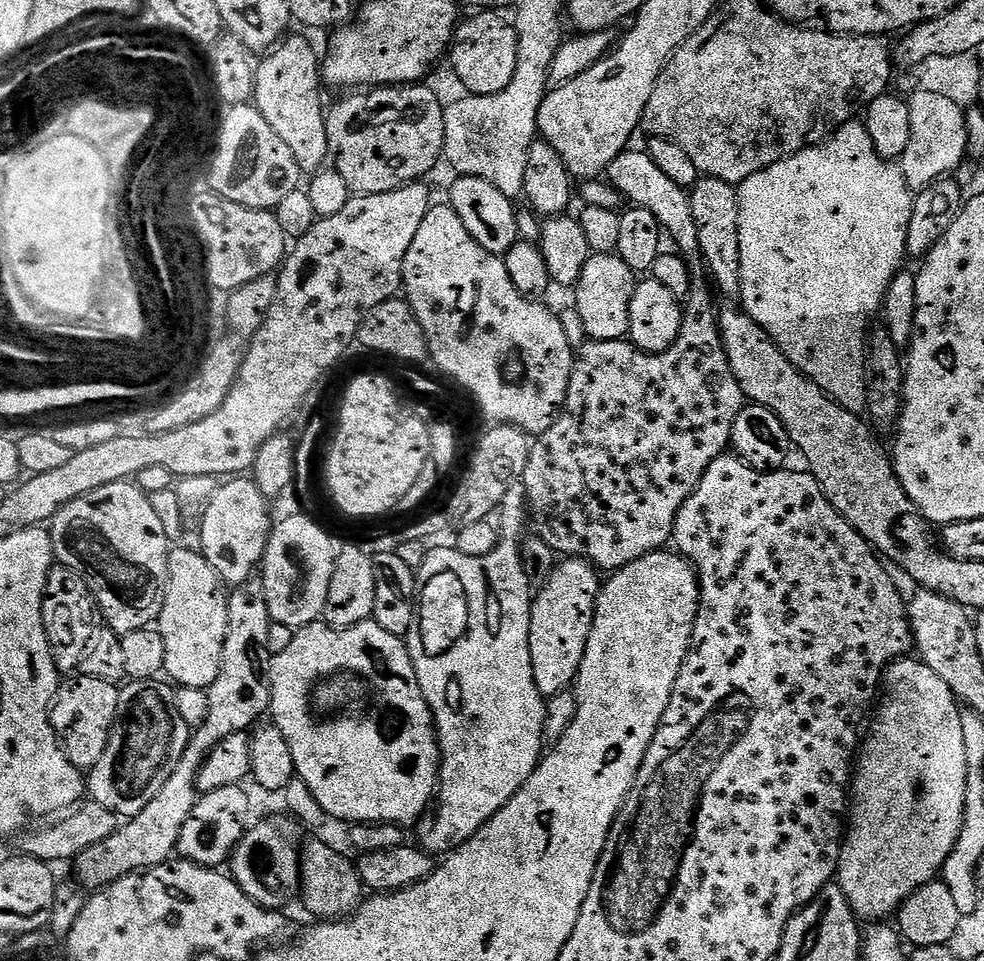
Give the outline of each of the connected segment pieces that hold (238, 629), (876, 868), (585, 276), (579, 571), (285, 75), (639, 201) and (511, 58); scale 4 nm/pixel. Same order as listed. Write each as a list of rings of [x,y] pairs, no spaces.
[[[253,576],[231,591],[228,599],[227,638],[223,648],[223,662],[218,678],[207,689],[210,709],[207,710],[206,721],[193,731],[181,761],[150,805],[119,825],[109,838],[88,847],[75,857],[77,881],[87,889],[100,891],[132,872],[167,863],[173,857],[182,827],[185,826],[200,797],[197,790],[197,774],[206,757],[231,734],[249,731],[271,709],[269,666],[272,655],[268,648],[271,623],[263,577]]]
[[[901,658],[889,664],[888,671],[884,674],[882,681],[882,695],[878,700],[878,707],[875,709],[876,721],[872,724],[872,729],[867,729],[862,740],[862,747],[858,752],[858,759],[854,764],[854,779],[850,784],[850,815],[846,820],[846,831],[842,836],[840,846],[840,867],[836,870],[835,879],[840,885],[842,894],[850,902],[852,911],[856,913],[861,921],[884,922],[888,915],[899,913],[900,905],[910,894],[919,890],[922,886],[932,883],[941,875],[946,858],[954,850],[954,842],[958,842],[958,834],[962,834],[962,822],[964,821],[964,803],[966,802],[966,778],[968,777],[968,767],[966,766],[966,745],[962,738],[962,718],[960,717],[962,708],[956,699],[956,695],[926,666],[919,658]]]
[[[611,252],[593,254],[582,270],[582,278],[574,286],[578,310],[582,323],[586,326],[589,340],[623,340],[630,330],[630,298],[638,283],[637,273],[633,272],[622,258]]]
[[[564,558],[557,563],[546,586],[535,593],[530,622],[530,662],[534,682],[546,698],[569,691],[576,683],[594,622],[601,583],[601,573],[588,561]]]
[[[292,36],[280,41],[275,48],[271,49],[261,59],[258,66],[257,86],[254,97],[254,105],[261,112],[262,117],[270,122],[270,127],[286,142],[294,159],[298,162],[300,171],[304,174],[315,174],[329,163],[328,154],[328,135],[326,126],[328,117],[326,115],[326,103],[320,97],[320,88],[322,89],[322,60],[312,49],[312,44],[304,36]]]
[[[625,150],[610,162],[606,176],[611,184],[617,188],[625,201],[631,202],[635,207],[650,210],[654,218],[658,218],[661,229],[673,240],[675,247],[685,257],[700,256],[700,242],[698,240],[698,226],[694,222],[694,210],[690,206],[690,195],[678,182],[673,182],[663,170],[658,170],[649,158],[647,151],[632,152]]]
[[[480,10],[472,17],[461,19],[456,25],[456,35],[450,45],[452,68],[465,88],[465,93],[476,98],[498,94],[510,86],[514,70],[518,66],[518,34],[516,25],[496,10]]]

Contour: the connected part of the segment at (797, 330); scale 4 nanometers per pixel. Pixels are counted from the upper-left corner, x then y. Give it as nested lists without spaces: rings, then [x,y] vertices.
[[[863,122],[844,124],[836,129],[827,140],[821,140],[818,144],[810,144],[802,151],[774,162],[774,166],[770,166],[767,172],[759,172],[754,174],[752,179],[744,181],[742,194],[738,195],[738,210],[740,211],[738,242],[742,254],[742,290],[738,300],[742,305],[742,311],[750,318],[754,318],[754,322],[758,322],[758,326],[762,326],[766,334],[770,334],[770,338],[779,346],[782,354],[790,358],[792,365],[803,376],[810,377],[823,392],[827,392],[833,400],[854,413],[859,413],[867,402],[869,369],[866,367],[866,333],[869,331],[868,323],[871,322],[875,312],[877,315],[883,309],[886,290],[890,290],[894,278],[905,267],[904,260],[906,261],[908,256],[907,230],[910,227],[913,199],[914,194],[908,189],[908,183],[899,163],[880,157],[878,150],[874,150],[874,142],[870,142],[868,127]]]

